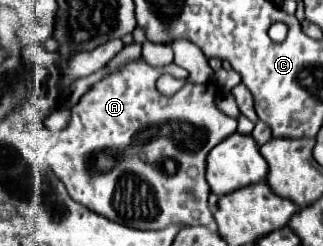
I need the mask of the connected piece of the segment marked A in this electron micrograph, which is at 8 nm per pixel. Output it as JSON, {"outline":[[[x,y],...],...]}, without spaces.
{"outline":[[[140,56],[94,84],[72,108],[68,126],[56,134],[48,164],[76,202],[114,222],[122,222],[122,226],[134,226],[136,230],[162,230],[170,224],[212,226],[214,218],[208,208],[210,186],[204,178],[206,156],[216,144],[236,132],[238,122],[216,106],[216,82],[212,82],[212,90],[210,84],[186,82],[174,96],[162,96],[156,90],[156,80],[162,74],[180,80],[188,78],[188,72],[178,64],[150,66]]]}

